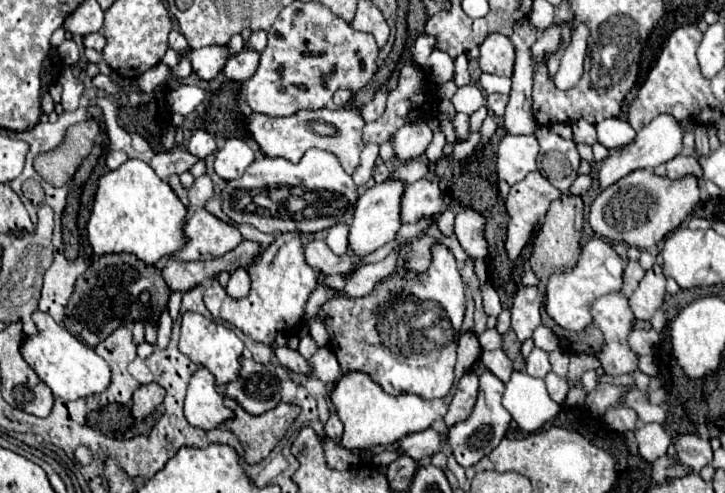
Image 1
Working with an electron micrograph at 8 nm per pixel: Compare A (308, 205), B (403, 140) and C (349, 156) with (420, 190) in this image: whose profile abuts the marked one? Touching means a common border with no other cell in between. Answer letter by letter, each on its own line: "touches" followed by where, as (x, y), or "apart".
A: apart
B: apart
C: apart

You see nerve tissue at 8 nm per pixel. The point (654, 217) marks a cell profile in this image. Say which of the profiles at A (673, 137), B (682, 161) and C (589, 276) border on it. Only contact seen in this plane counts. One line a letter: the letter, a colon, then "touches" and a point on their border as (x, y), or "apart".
A: touches (626, 175)
B: touches (675, 178)
C: touches (605, 239)

